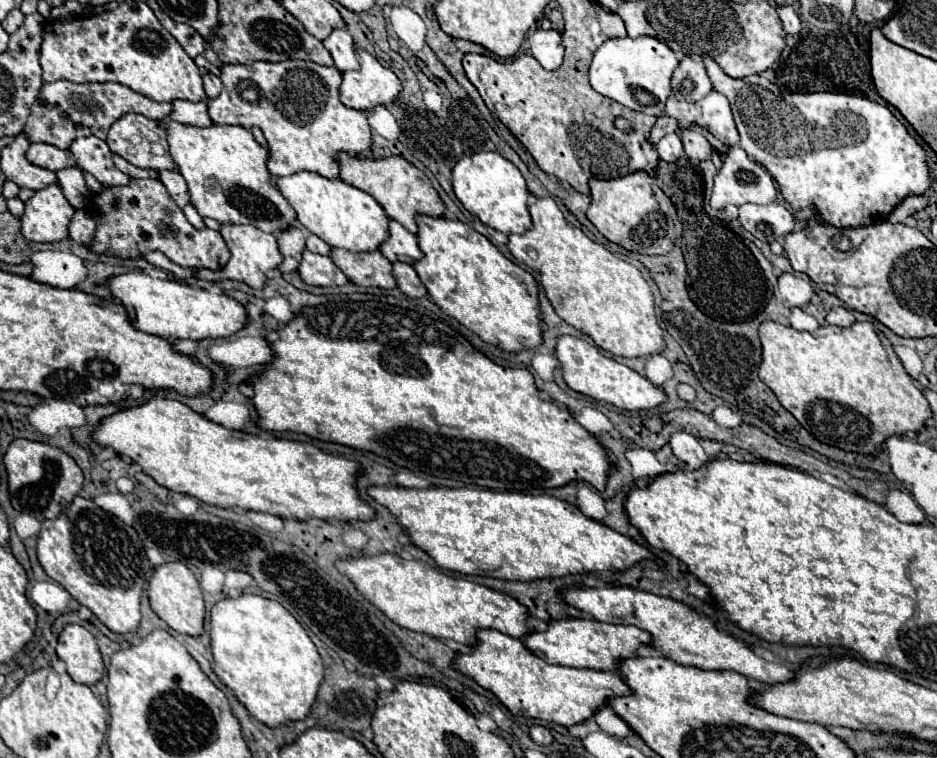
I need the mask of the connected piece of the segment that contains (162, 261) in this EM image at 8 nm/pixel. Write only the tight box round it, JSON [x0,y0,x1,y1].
[141,251,195,279]

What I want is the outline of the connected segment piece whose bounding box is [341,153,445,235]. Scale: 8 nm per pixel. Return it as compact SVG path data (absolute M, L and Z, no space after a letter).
M341 153L341 179L365 193L369 193L383 209L385 213L399 221L407 231L417 235L417 215L429 215L429 217L443 217L445 215L445 203L441 201L439 193L433 189L431 181L427 175L405 161L403 157L387 157L387 159L357 159L357 157L347 157Z

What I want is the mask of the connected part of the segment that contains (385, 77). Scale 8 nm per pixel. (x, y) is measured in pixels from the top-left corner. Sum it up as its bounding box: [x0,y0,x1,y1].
[339,49,403,111]

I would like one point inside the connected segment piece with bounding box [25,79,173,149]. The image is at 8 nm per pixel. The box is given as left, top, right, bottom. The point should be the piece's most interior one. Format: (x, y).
(63, 111)

